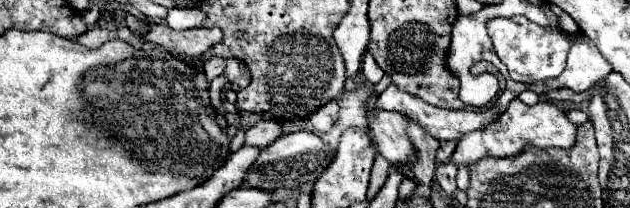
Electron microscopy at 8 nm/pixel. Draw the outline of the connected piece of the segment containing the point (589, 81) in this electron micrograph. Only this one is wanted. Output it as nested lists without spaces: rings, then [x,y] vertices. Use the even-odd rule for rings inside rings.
[[[587,35],[573,39],[571,43],[571,51],[569,51],[569,59],[567,65],[563,69],[563,73],[559,77],[553,77],[551,83],[517,83],[511,81],[507,77],[507,99],[505,99],[505,109],[509,105],[511,99],[515,99],[521,91],[535,91],[537,95],[547,93],[549,89],[561,89],[561,87],[569,87],[573,91],[587,91],[593,87],[593,83],[605,79],[611,73],[611,65],[603,59],[603,55],[599,53],[599,49],[593,45],[591,39],[587,39]]]

